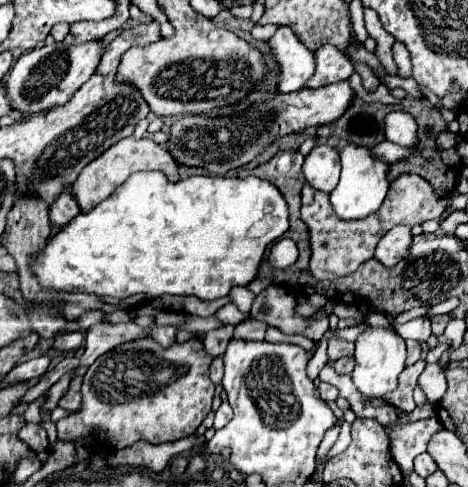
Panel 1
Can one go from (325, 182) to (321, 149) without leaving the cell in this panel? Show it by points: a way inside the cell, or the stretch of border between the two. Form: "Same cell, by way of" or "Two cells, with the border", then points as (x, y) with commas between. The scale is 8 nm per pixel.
Same cell, by way of (314, 156)

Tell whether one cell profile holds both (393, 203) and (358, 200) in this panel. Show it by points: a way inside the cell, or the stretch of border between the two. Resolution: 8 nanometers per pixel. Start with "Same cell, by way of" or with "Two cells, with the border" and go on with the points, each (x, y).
Two cells, with the border (329, 193), (331, 205), (340, 220), (346, 222), (358, 221), (367, 218), (382, 206), (390, 185)

